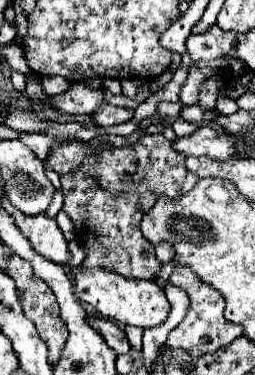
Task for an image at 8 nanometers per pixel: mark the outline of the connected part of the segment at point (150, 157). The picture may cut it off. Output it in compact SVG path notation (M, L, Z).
M163 134L143 136L133 148L137 148L139 156L133 186L125 188L123 194L107 194L97 188L95 180L87 176L85 168L81 168L81 172L77 172L75 176L65 174L61 178L63 210L71 216L77 236L83 240L83 246L87 250L83 266L109 268L123 274L125 278L155 280L161 264L155 258L155 248L145 242L145 236L139 230L143 212L147 212L161 194L177 200L195 186L199 176L193 176L189 170L185 170L185 156L173 150L173 142L169 142Z

